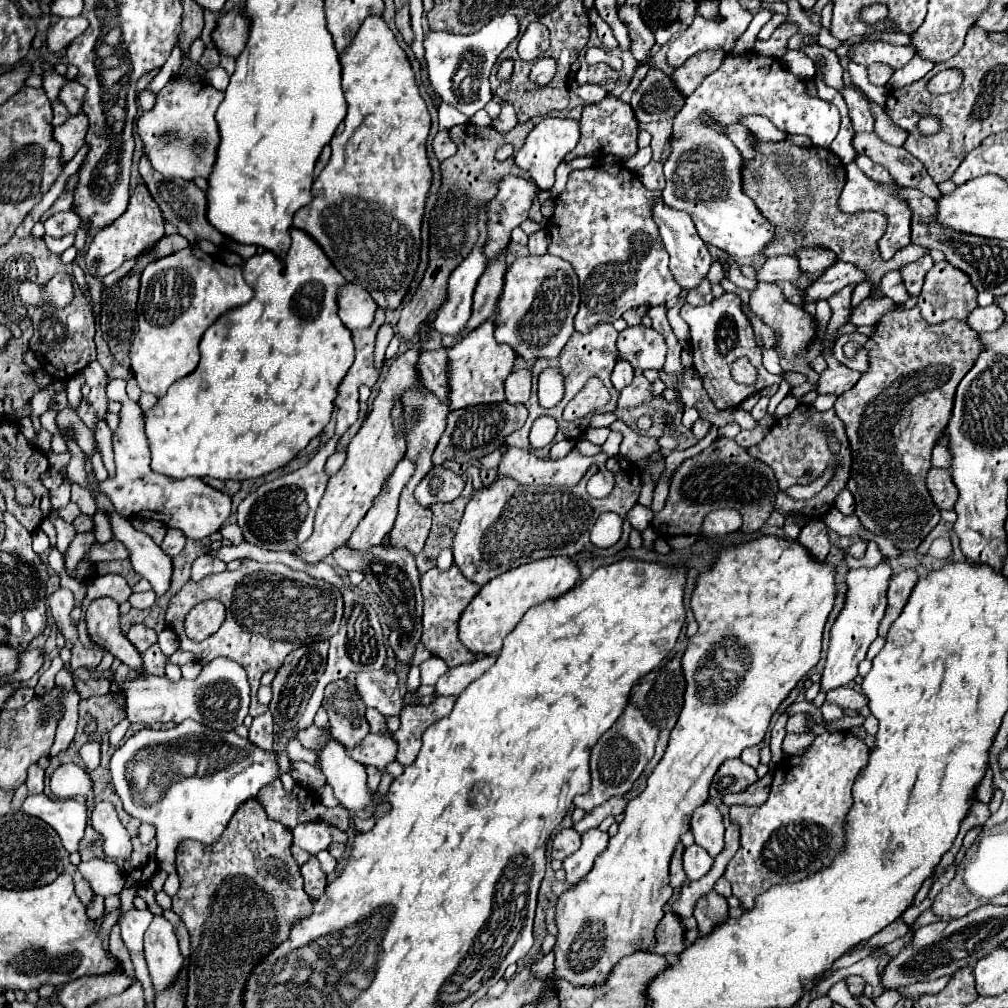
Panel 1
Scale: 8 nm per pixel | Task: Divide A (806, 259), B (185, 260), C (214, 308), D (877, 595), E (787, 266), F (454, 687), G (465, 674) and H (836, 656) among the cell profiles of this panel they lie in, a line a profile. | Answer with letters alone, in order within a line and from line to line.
A
B C
D H
E
F G

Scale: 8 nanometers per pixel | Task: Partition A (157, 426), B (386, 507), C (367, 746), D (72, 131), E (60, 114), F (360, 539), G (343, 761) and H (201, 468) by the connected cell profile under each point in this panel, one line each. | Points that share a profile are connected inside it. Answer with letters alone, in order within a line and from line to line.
A H
B F
C
D
E
G

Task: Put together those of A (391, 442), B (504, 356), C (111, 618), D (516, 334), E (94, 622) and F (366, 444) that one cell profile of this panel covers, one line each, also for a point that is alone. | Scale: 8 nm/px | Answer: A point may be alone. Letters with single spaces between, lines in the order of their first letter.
A F
B
C E
D

